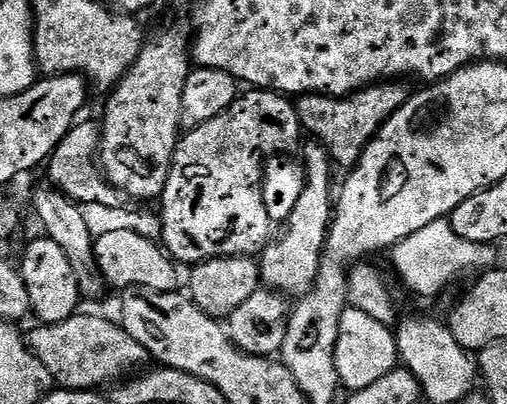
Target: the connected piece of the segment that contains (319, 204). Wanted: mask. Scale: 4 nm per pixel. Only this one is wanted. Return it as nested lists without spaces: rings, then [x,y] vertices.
[[[313,140],[307,141],[305,146],[306,187],[295,208],[292,209],[291,215],[281,223],[279,230],[282,231],[279,234],[277,231],[271,237],[260,255],[262,282],[269,289],[277,290],[278,293],[287,296],[301,296],[309,290],[313,290],[314,281],[322,263],[322,249],[326,247],[326,233],[330,231],[332,221],[332,190],[330,194],[332,163],[330,155],[327,154],[326,149]]]

